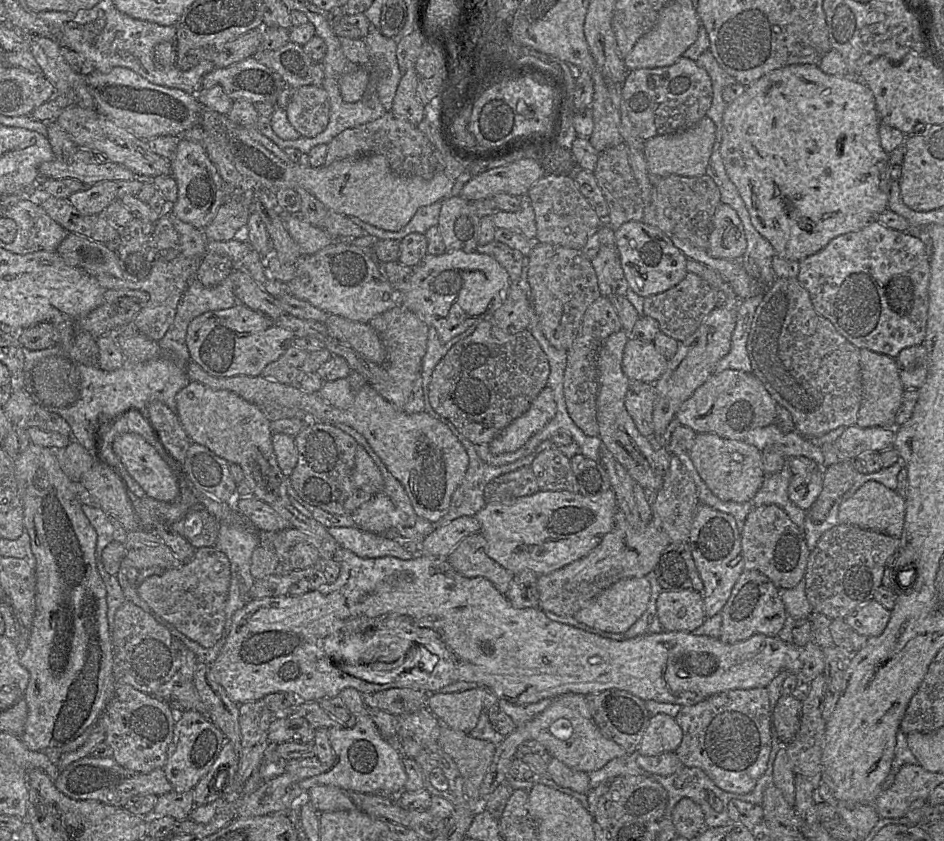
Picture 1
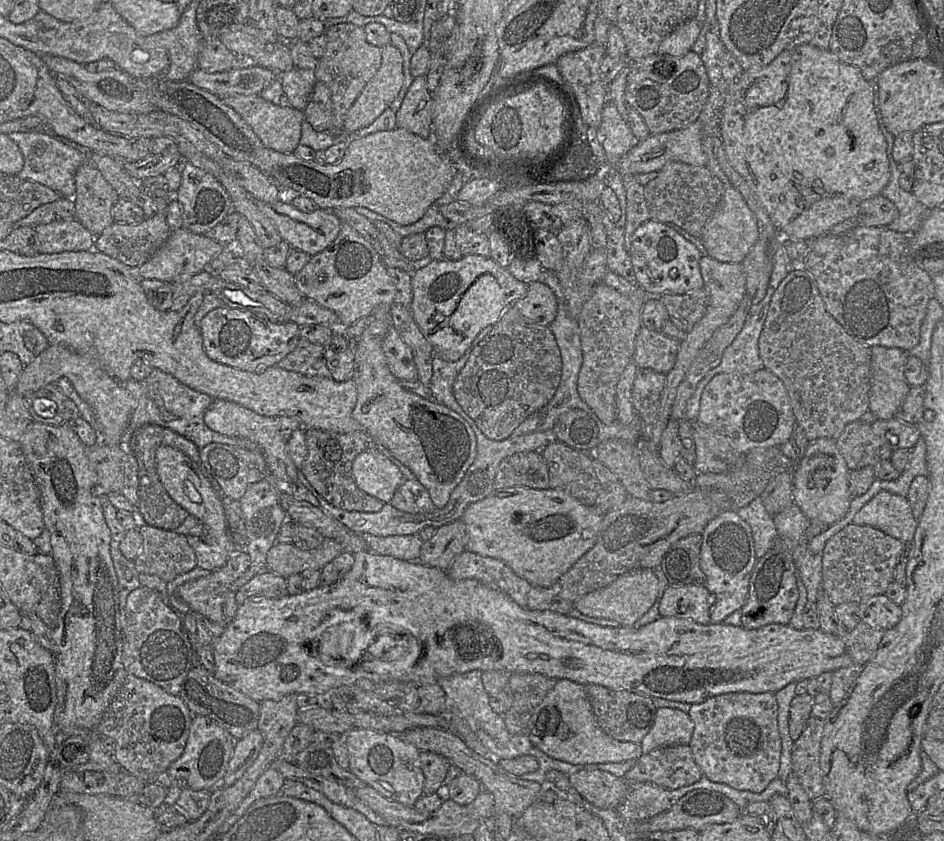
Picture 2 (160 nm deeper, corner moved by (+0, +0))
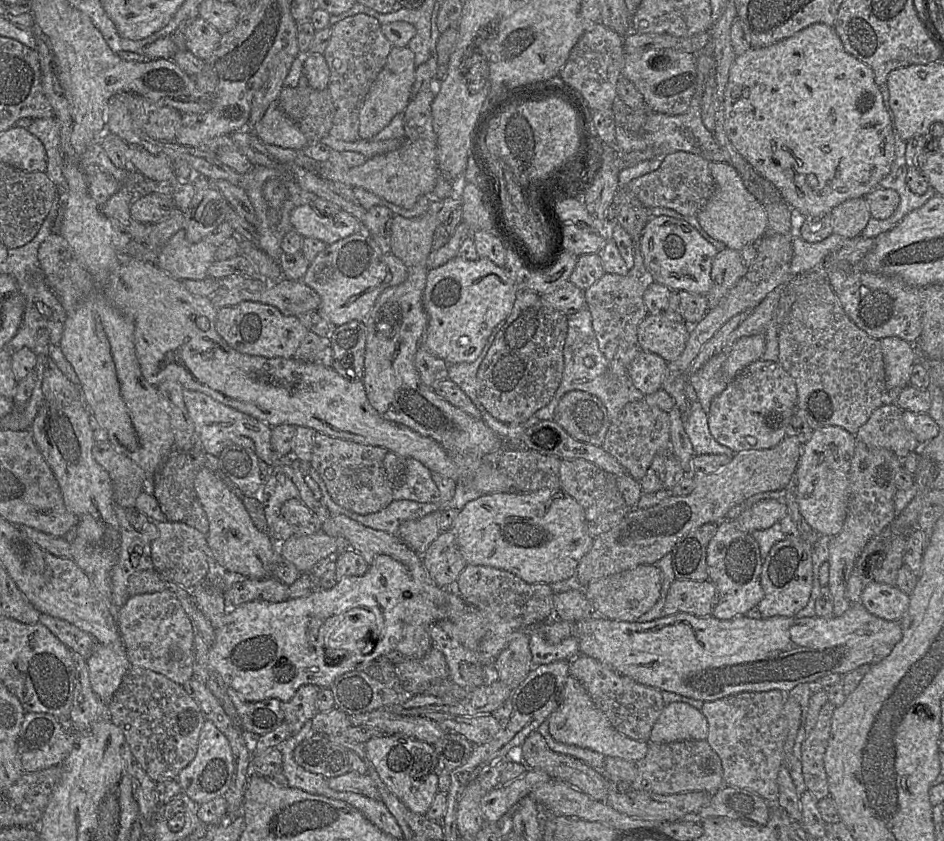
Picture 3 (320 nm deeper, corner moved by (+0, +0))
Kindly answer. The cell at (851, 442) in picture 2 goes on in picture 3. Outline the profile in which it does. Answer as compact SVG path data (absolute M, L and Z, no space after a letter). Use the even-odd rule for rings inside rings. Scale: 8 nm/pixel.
M882 404L855 434L857 441L869 447L885 448L903 459L919 442L903 421L903 410L896 404Z

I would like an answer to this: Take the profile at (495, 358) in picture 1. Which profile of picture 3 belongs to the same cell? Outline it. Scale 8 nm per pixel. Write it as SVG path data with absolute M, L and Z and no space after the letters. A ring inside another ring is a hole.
M519 290L510 315L497 325L489 336L485 346L491 347L477 371L477 397L484 410L505 424L520 424L545 407L562 380L563 348L567 332L567 315L551 307L537 292Z

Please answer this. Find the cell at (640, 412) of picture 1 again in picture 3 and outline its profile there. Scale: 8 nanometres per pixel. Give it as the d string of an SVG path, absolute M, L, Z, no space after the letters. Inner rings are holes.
M640 350L629 366L634 387L645 396L655 393L662 387L667 365L659 355Z

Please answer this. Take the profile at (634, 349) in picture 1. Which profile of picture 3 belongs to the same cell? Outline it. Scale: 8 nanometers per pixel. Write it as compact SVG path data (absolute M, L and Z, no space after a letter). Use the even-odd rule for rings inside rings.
M648 314L638 326L638 342L642 351L655 353L670 363L683 352L690 329L689 324L670 320L665 314Z

